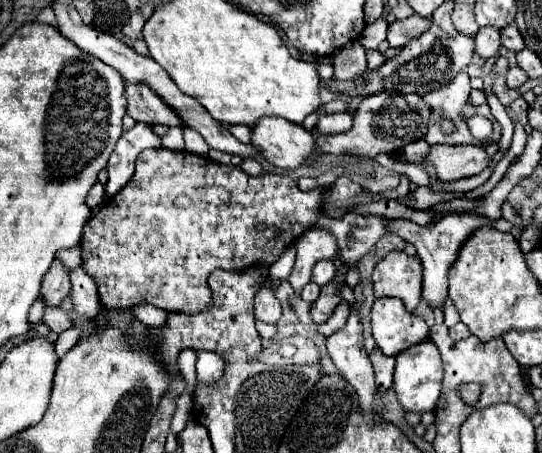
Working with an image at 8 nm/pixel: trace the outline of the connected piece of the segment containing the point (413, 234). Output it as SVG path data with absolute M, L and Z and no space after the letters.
M448 213L448 215L440 217L436 223L426 225L426 227L420 227L414 221L408 221L408 219L394 219L394 221L388 219L386 225L388 225L386 229L390 233L396 233L402 239L414 243L414 247L416 247L416 251L420 255L422 267L424 267L424 291L422 291L422 297L432 309L444 307L444 303L448 299L448 271L450 271L452 263L456 261L458 251L462 249L462 245L468 241L468 237L480 227L494 227L498 231L510 231L512 229L510 221L506 221L506 219L488 219L488 217L480 215L480 213Z

